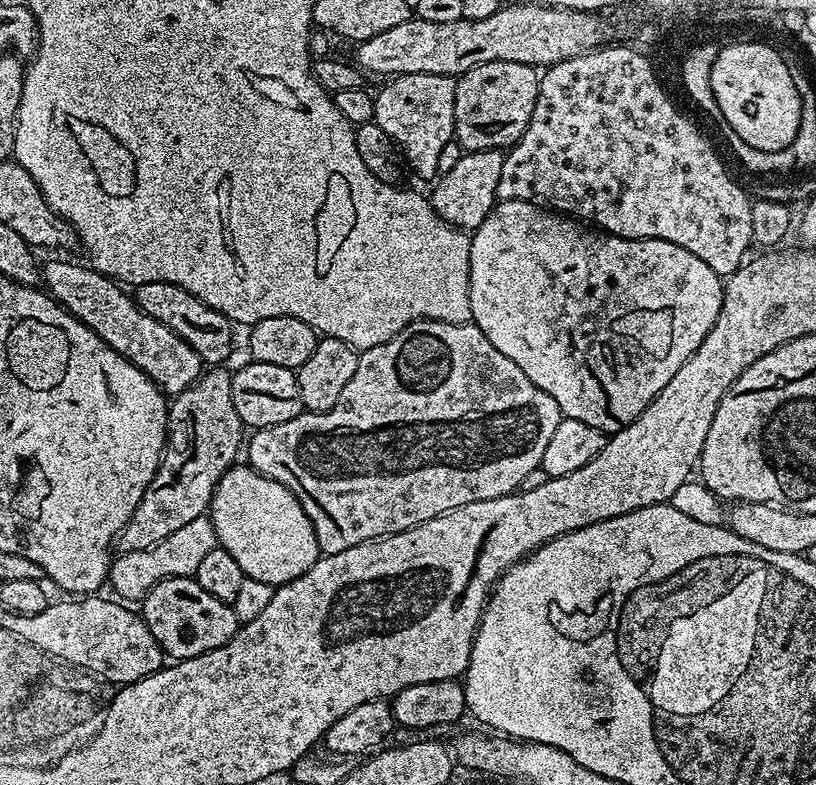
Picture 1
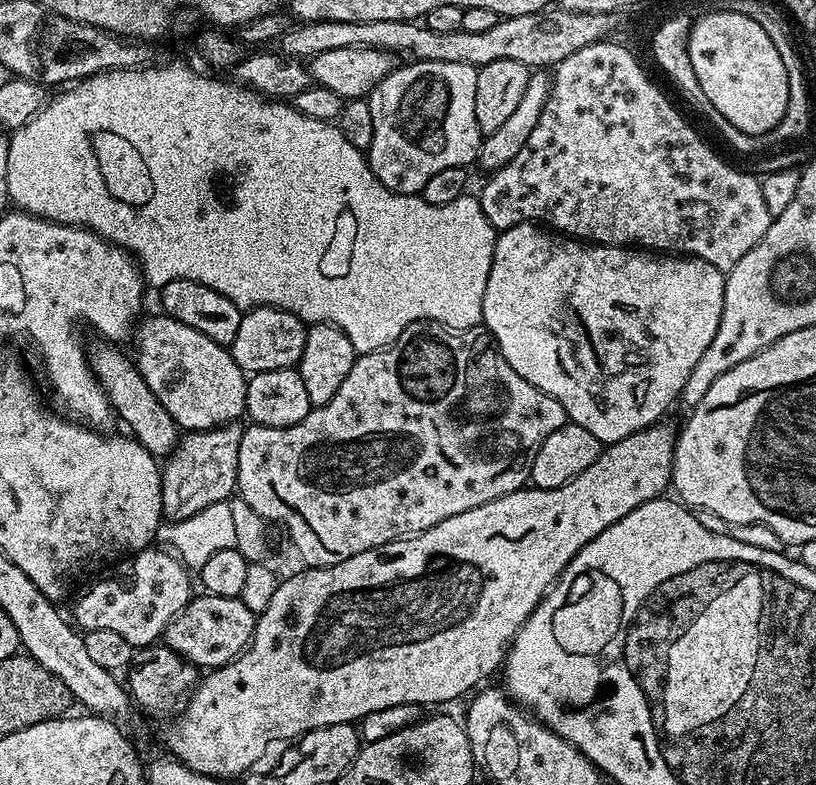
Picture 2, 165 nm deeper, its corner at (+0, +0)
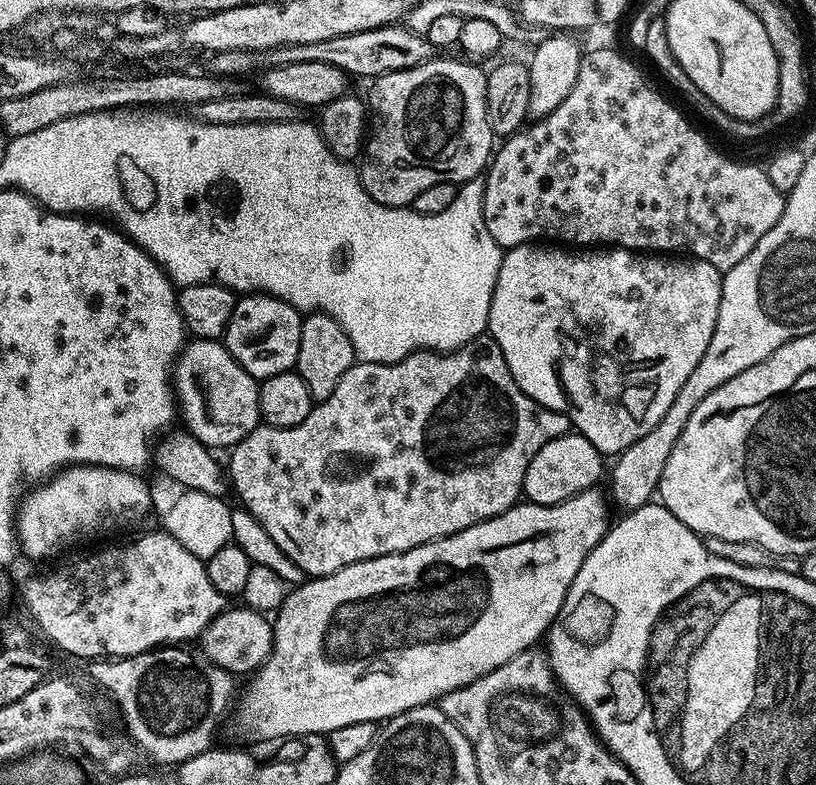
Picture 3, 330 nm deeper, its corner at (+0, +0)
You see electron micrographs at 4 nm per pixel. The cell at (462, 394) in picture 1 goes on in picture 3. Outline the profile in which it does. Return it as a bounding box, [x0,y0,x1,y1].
[226,334,570,578]

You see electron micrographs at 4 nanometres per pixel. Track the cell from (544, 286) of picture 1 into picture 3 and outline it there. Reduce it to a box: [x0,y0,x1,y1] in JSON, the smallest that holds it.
[487,242,721,454]

